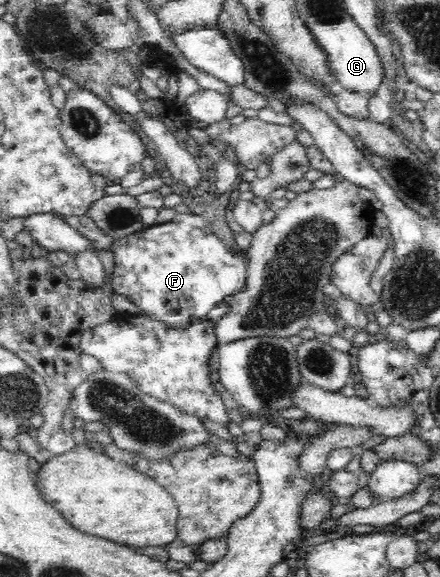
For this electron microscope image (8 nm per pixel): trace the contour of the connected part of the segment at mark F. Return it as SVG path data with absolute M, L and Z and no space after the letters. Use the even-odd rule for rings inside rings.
M177 213L175 217L167 223L155 223L151 226L145 227L143 230L139 230L137 233L117 238L113 243L113 261L114 269L111 275L111 285L119 295L125 295L128 297L131 303L135 303L139 307L141 313L147 314L152 319L162 322L169 328L185 328L187 324L195 323L199 319L207 317L207 313L217 307L217 303L223 301L227 295L235 295L239 293L246 286L246 256L241 252L239 248L235 250L228 249L225 243L223 243L219 237L217 237L213 231L211 231L209 222L202 216L191 213Z

